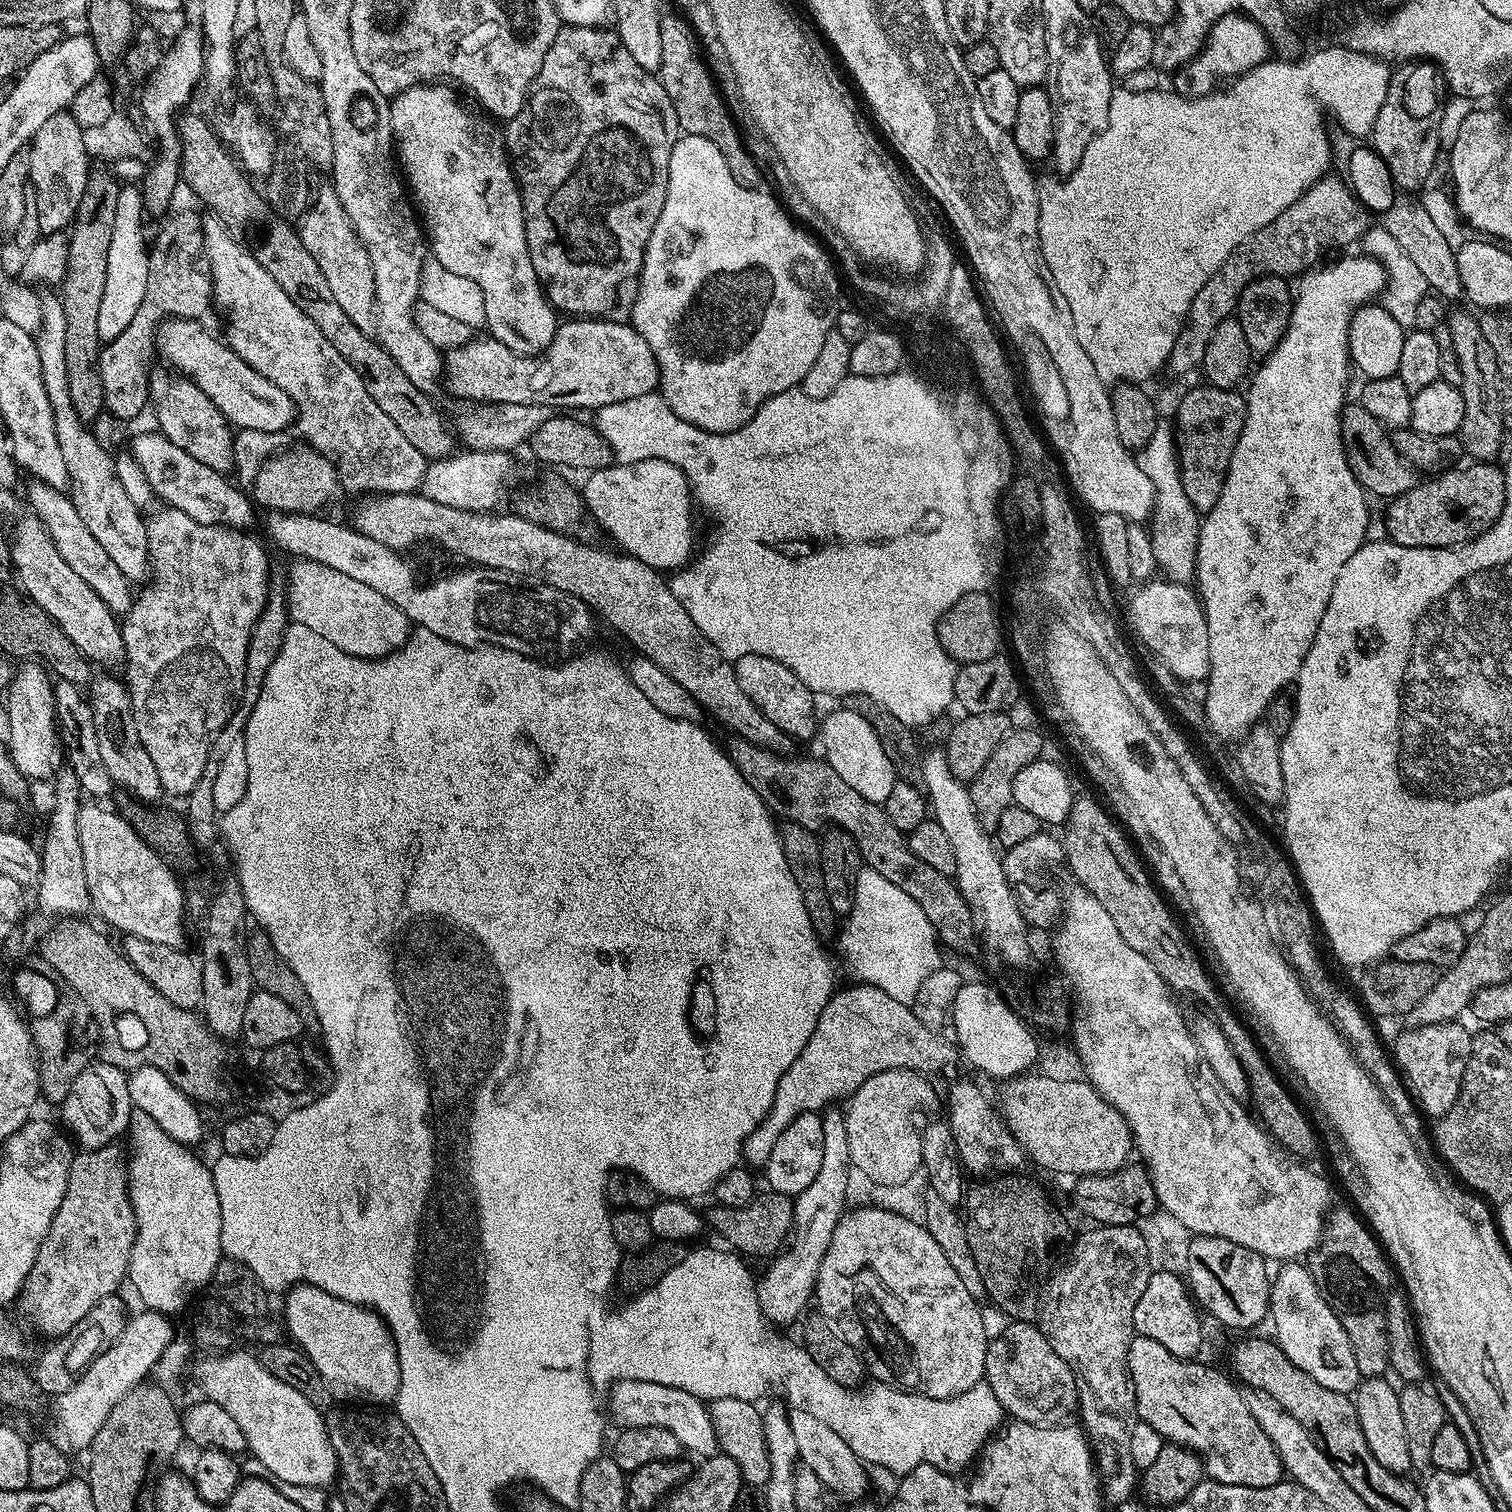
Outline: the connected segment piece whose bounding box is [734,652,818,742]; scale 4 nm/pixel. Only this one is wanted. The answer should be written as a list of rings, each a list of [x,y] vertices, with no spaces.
[[[762,653],[746,654],[745,656],[737,655],[735,661],[736,677],[738,686],[742,686],[742,694],[778,726],[786,735],[791,736],[793,741],[808,740],[817,735],[818,723],[814,714],[813,691],[807,688],[782,662],[774,662],[774,658],[766,658]]]

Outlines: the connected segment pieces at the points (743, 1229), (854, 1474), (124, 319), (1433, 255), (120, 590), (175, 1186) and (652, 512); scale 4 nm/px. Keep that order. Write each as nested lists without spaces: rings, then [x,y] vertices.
[[[764,1190],[746,1206],[737,1208],[715,1206],[716,1208],[706,1212],[706,1224],[732,1247],[729,1249],[735,1250],[741,1257],[768,1256],[767,1258],[772,1258],[785,1247],[786,1241],[791,1237],[793,1203],[793,1197],[784,1192]]]
[[[792,1408],[788,1412],[788,1421],[790,1430],[794,1432],[794,1442],[798,1442],[799,1463],[803,1467],[805,1464],[808,1472],[818,1474],[818,1478],[822,1478],[822,1482],[826,1482],[828,1489],[835,1492],[841,1501],[855,1502],[869,1495],[869,1469],[856,1457],[854,1450],[850,1450],[850,1446],[846,1446],[846,1442],[842,1442],[826,1422],[822,1422],[822,1418],[814,1418],[814,1414],[806,1414],[806,1410]]]
[[[136,186],[121,187],[118,194],[118,210],[114,210],[114,235],[110,237],[110,254],[106,258],[106,290],[102,290],[102,306],[98,306],[98,338],[102,342],[107,342],[118,338],[118,334],[122,334],[122,330],[126,330],[126,326],[130,326],[130,322],[134,318],[134,314],[138,314],[138,306],[142,306],[142,298],[146,298],[146,278],[148,277],[148,254],[149,249],[146,247],[146,240],[144,244],[144,220],[142,214],[145,215],[145,208],[143,206],[142,192]]]
[[[1397,194],[1390,209],[1382,214],[1382,226],[1390,230],[1390,234],[1410,259],[1422,270],[1422,278],[1426,278],[1429,289],[1433,293],[1445,296],[1448,300],[1461,299],[1464,296],[1464,287],[1458,278],[1458,262],[1455,251],[1450,247],[1444,236],[1444,229],[1438,221],[1431,217],[1423,208],[1421,201],[1412,194]]]
[[[31,481],[29,485],[26,494],[31,506],[29,509],[44,526],[51,541],[54,542],[55,549],[58,550],[58,554],[62,555],[62,559],[70,570],[73,570],[82,582],[85,582],[102,598],[103,604],[113,612],[113,615],[127,615],[134,599],[133,592],[129,590],[130,582],[121,574],[118,566],[111,561],[106,550],[95,541],[94,534],[90,533],[90,530],[86,528],[86,522],[83,522],[77,510],[74,509],[71,497],[40,481]]]
[[[133,1111],[129,1118],[126,1139],[132,1143],[132,1156],[127,1157],[128,1197],[136,1215],[136,1241],[130,1254],[127,1279],[140,1295],[145,1309],[173,1314],[188,1304],[195,1292],[200,1292],[211,1283],[213,1271],[223,1257],[221,1250],[221,1207],[217,1187],[211,1169],[203,1164],[195,1151],[175,1142],[149,1114]]]
[[[650,458],[633,464],[617,464],[613,462],[608,468],[599,468],[597,472],[589,472],[583,477],[582,495],[584,505],[600,525],[601,529],[613,540],[621,553],[646,562],[646,566],[657,570],[672,568],[679,570],[693,559],[696,544],[696,520],[692,517],[694,497],[688,484],[686,474],[678,466],[665,460]]]

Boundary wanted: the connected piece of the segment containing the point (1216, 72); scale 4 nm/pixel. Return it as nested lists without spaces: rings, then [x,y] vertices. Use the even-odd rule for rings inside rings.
[[[1233,10],[1227,16],[1218,18],[1205,38],[1204,48],[1175,73],[1175,91],[1181,96],[1206,96],[1217,91],[1225,82],[1254,70],[1269,56],[1270,43],[1262,26],[1251,17]]]

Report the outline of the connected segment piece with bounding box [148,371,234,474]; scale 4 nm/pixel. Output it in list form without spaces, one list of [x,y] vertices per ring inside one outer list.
[[[158,372],[149,379],[148,391],[151,411],[156,411],[155,427],[160,435],[178,446],[178,450],[186,450],[186,454],[190,454],[194,462],[202,462],[202,466],[210,466],[210,470],[221,474],[231,473],[234,468],[234,432],[224,415],[189,379],[171,380],[166,373]]]

